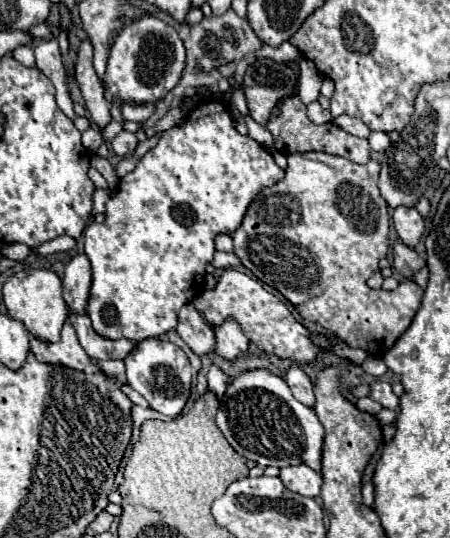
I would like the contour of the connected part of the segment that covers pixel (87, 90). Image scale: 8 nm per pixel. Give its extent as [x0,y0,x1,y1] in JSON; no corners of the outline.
[76,40,110,128]

